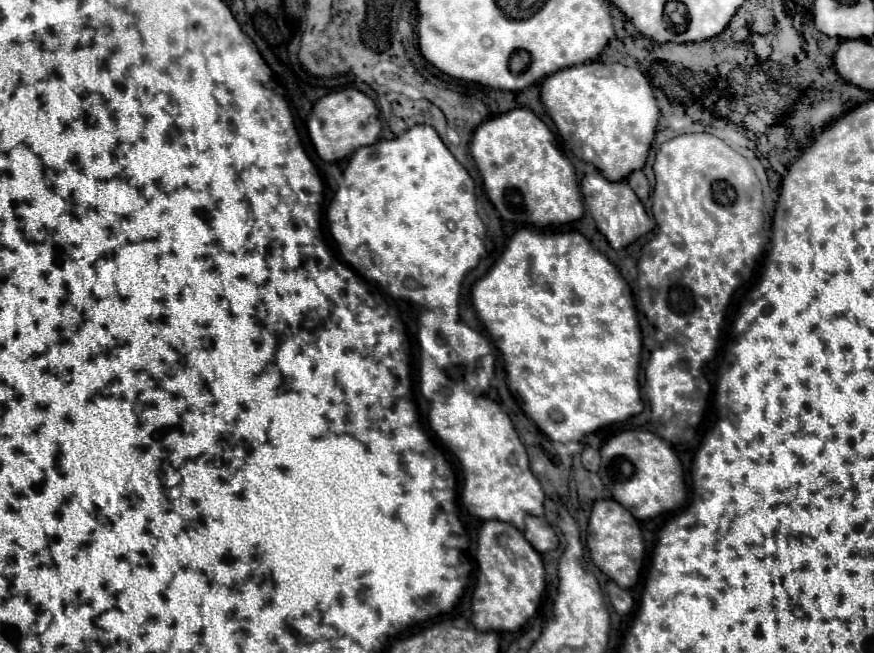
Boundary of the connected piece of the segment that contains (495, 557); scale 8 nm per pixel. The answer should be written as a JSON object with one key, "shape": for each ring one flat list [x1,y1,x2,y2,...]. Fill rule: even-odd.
{"shape":[[485,521,479,531,479,577,473,591,473,625,477,631,517,631,535,615,545,589,541,555,523,533,505,521]]}

